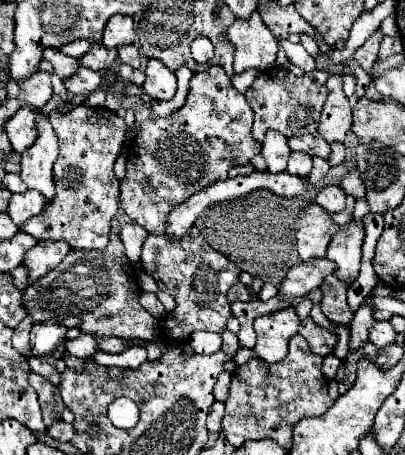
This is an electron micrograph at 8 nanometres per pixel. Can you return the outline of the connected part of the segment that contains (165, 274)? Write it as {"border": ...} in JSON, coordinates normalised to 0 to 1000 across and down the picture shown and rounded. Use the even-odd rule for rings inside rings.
{"border":[[[484,495],[444,525],[365,516],[351,543],[351,587],[435,657],[435,679],[395,701],[395,727],[410,745],[459,754],[479,727],[548,732],[558,723],[558,710],[573,697],[558,640],[588,622],[593,591],[568,578],[558,560],[528,552]]]}

